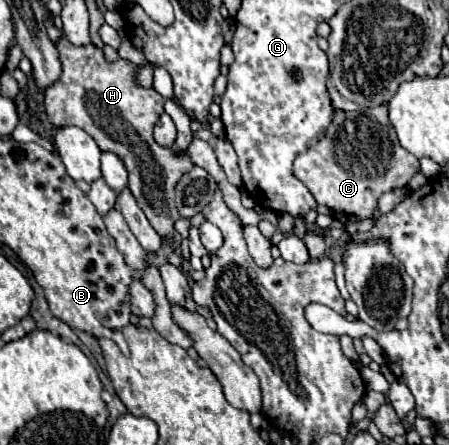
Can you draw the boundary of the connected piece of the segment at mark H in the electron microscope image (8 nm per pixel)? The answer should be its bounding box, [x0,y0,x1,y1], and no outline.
[44,38,194,246]

